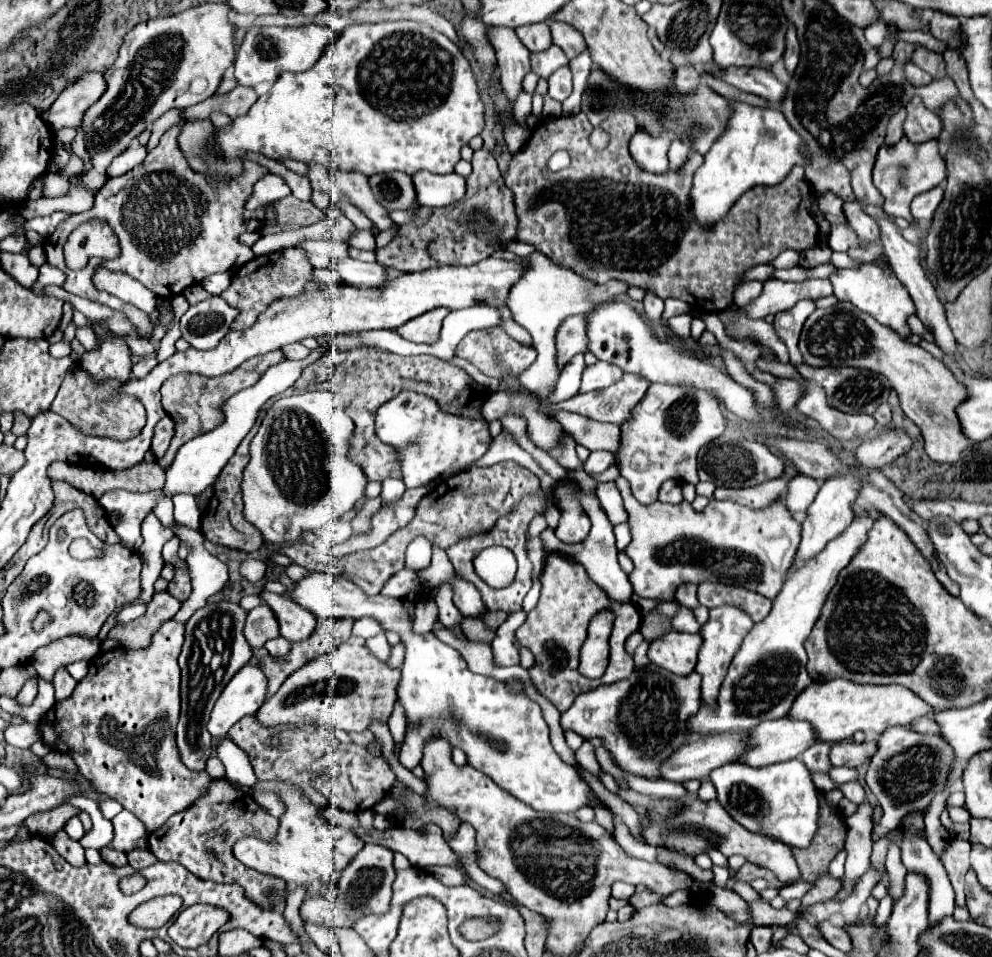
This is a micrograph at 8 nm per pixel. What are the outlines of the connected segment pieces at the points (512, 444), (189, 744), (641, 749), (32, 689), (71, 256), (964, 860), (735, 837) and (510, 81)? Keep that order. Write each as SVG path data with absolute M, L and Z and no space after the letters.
M503 430L499 436L493 438L493 444L491 444L491 448L487 450L485 458L479 460L475 466L491 466L491 464L497 464L497 462L501 462L501 460L515 460L515 462L519 462L521 466L529 468L529 470L540 479L540 486L543 491L552 491L551 489L553 489L557 483L556 480L539 466L533 456L527 454L527 452L517 444L517 440L515 440L509 432L505 432L505 430Z
M217 600L207 602L191 620L187 622L185 644L179 656L181 666L181 718L177 726L177 746L181 752L181 760L191 770L203 770L205 762L211 754L211 734L207 732L207 720L211 708L227 682L245 666L253 650L243 636L243 624L247 618L247 610L243 610L235 602Z
M647 664L643 668L635 668L627 680L603 684L599 688L593 688L591 692L583 692L583 696L577 696L575 704L571 704L571 708L561 714L561 728L585 734L587 738L603 738L605 748L613 754L619 768L635 776L659 778L659 764L667 760L687 738L685 724L687 718L693 716L699 708L699 688L701 678L697 672L691 672L691 676L675 676L655 664Z
M31 678L31 680L25 682L25 686L21 688L21 692L17 694L15 702L23 704L23 706L29 706L29 704L33 704L35 696L37 696L37 678Z
M93 220L71 232L65 244L65 262L71 270L79 270L87 264L91 256L97 258L115 258L119 254L119 244L111 228Z
M955 840L949 844L947 852L943 854L943 866L951 878L951 884L957 892L957 898L955 902L959 906L965 904L965 894L963 894L963 880L965 880L965 874L967 870L971 868L971 862L969 862L969 842L961 842L961 840Z
M687 800L685 806L683 806L683 810L673 820L667 820L667 822L659 824L655 820L643 820L641 818L641 824L643 824L643 838L651 846L659 846L659 844L671 846L671 848L675 848L679 852L685 852L689 856L697 856L705 848L715 846L725 856L741 854L749 862L771 870L777 876L777 880L783 882L783 884L791 884L791 882L799 882L801 880L799 866L797 866L795 856L793 856L793 852L791 852L791 848L787 844L775 842L775 840L771 840L767 836L759 836L759 834L747 832L741 824L737 824L727 814L727 810L717 800L713 800L713 802Z
M489 28L489 40L495 48L501 68L501 86L511 102L523 92L523 78L531 72L531 52L521 44L511 28Z

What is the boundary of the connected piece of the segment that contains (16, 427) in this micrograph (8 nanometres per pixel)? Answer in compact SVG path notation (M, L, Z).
M15 412L14 422L12 426L12 433L15 436L21 436L21 434L27 434L28 429L31 425L31 420L23 415L21 412Z

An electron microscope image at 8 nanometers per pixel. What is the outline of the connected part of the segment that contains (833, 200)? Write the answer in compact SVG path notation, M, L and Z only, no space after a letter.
M825 192L825 196L819 200L819 210L831 224L847 224L847 218L843 216L841 206L843 206L843 200L833 192Z

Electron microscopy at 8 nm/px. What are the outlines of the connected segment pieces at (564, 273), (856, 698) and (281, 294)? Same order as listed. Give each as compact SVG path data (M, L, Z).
M533 252L529 256L523 256L521 260L523 264L527 264L527 272L523 272L523 276L511 286L507 306L513 312L513 320L531 334L533 348L537 350L537 360L519 376L519 380L523 388L529 388L543 400L545 408L551 408L553 404L549 402L549 396L551 392L555 392L555 384L559 380L559 368L555 362L555 334L559 330L559 324L567 316L589 312L595 304L627 292L628 286L618 280L611 280L603 285L591 284L585 278L577 276L573 270L559 268L541 252Z
M843 678L829 682L809 684L791 706L787 714L789 720L805 720L811 724L817 740L821 742L841 742L851 738L857 730L881 734L891 726L909 724L917 716L931 714L931 706L923 702L917 694L903 686L873 686L873 684L853 684Z
M299 246L253 258L251 262L247 262L235 270L235 274L231 278L231 286L221 294L221 298L225 302L241 308L241 314L231 324L231 328L243 330L243 328L255 324L259 312L267 310L267 304L287 298L287 296L299 296L299 292L305 292L307 284L311 284L311 282L317 282L317 278L313 276L313 266L307 260L307 252L303 252L303 248L299 248Z

